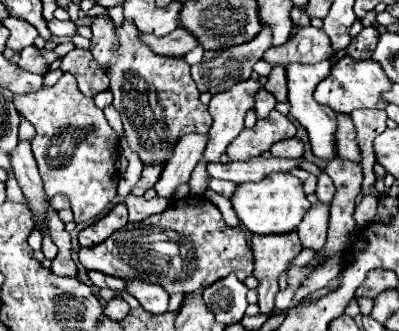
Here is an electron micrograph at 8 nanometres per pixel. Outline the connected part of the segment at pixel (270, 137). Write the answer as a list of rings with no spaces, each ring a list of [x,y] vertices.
[[[272,110],[264,120],[258,120],[252,130],[242,130],[236,140],[232,140],[226,154],[230,160],[246,160],[260,156],[280,140],[296,136],[296,126],[280,112]]]

